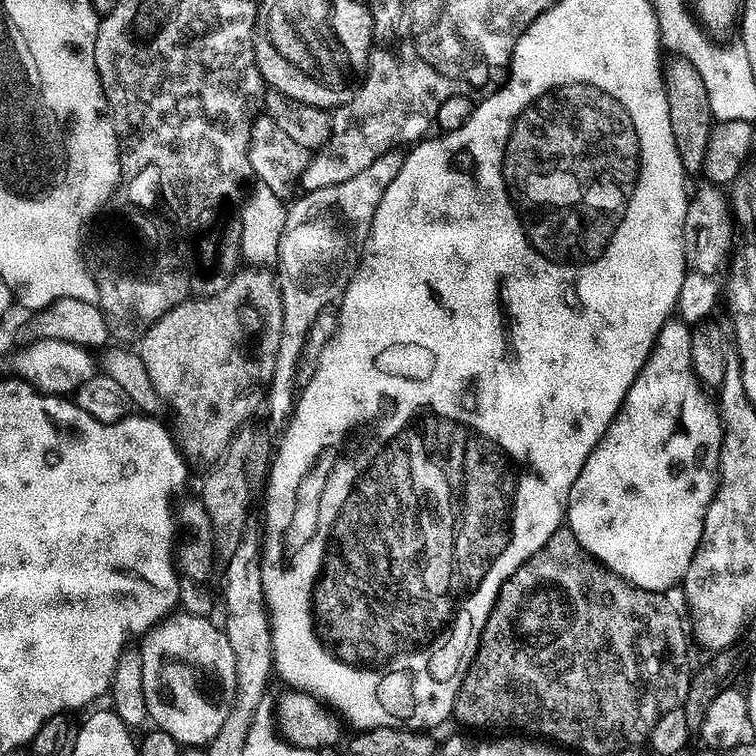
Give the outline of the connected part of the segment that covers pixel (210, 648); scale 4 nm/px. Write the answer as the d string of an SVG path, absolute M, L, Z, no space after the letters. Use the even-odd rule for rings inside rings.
M180 610L165 616L159 624L143 633L138 644L142 654L142 694L146 694L148 720L157 729L170 734L180 746L208 745L214 734L222 730L222 722L226 722L226 714L232 712L232 704L236 701L234 650L230 650L223 627L212 622L209 617L191 616Z

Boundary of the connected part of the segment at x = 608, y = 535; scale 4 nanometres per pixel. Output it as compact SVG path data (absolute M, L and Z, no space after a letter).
M670 318L662 326L662 330L656 335L656 341L652 347L652 353L648 361L642 366L642 370L634 378L622 406L616 417L610 422L606 434L594 446L590 458L586 458L586 466L582 466L582 474L574 478L574 486L570 486L570 498L568 499L568 511L566 513L566 526L578 538L578 542L610 571L618 574L623 580L628 580L634 586L642 590L654 590L655 592L667 592L669 588L675 588L681 583L694 558L694 550L698 550L698 542L702 538L706 510L714 498L716 489L720 486L720 452L724 442L724 423L720 420L720 409L717 401L707 396L705 385L692 369L692 351L690 350L690 338L692 337L689 325L680 318Z

